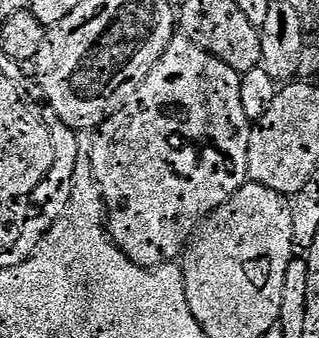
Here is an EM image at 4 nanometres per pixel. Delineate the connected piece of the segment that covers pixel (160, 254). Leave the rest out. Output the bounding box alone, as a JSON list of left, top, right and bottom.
[87,37,251,268]

